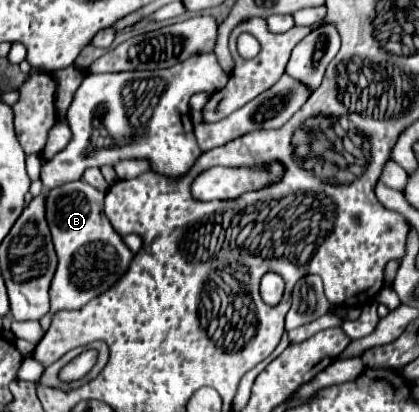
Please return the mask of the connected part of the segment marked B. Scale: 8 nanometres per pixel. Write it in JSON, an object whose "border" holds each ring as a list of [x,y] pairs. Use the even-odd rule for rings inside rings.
{"border":[[[83,179],[65,183],[53,189],[47,197],[47,221],[53,237],[53,245],[59,257],[57,273],[51,283],[51,311],[47,319],[41,319],[43,331],[47,331],[47,321],[55,311],[79,309],[93,297],[107,291],[119,277],[127,271],[133,253],[123,243],[121,235],[111,227],[103,213],[105,193],[97,191]]]}

